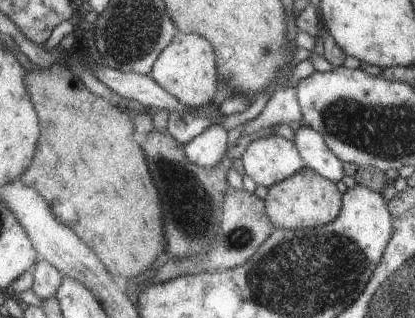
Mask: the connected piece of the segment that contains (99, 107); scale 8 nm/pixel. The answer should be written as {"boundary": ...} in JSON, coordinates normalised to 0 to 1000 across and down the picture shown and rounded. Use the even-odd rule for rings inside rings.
{"boundary":[[[135,192],[113,214],[80,198],[77,208],[75,220],[89,226],[65,226],[60,264],[94,358],[99,434],[80,516],[48,553],[48,569],[99,610],[137,698],[171,717],[267,862],[306,877],[349,862],[383,827],[378,811],[398,792],[393,660],[373,572],[359,547],[349,475],[320,440],[328,409],[320,409],[311,365],[243,302],[214,289],[152,195]]]}

